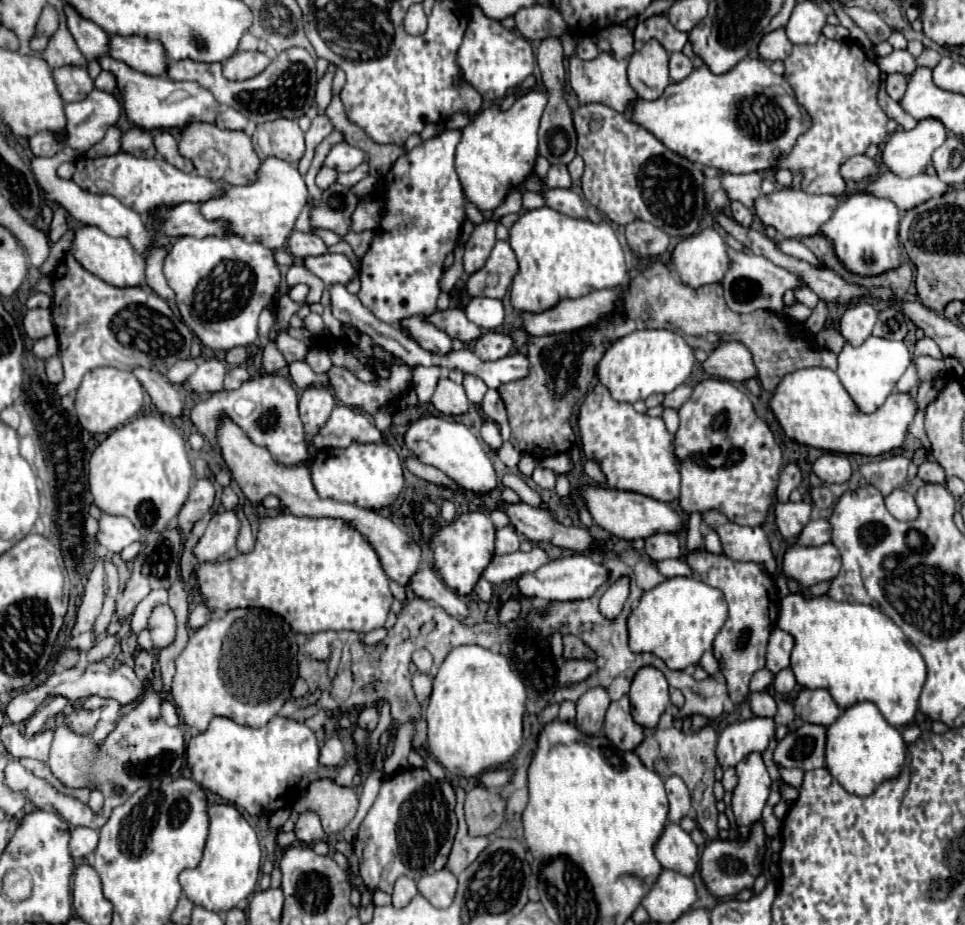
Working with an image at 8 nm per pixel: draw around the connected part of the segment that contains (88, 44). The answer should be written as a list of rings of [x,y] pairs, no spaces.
[[[66,5],[64,11],[68,17],[68,29],[74,35],[76,43],[80,45],[80,51],[84,53],[84,57],[88,61],[96,61],[108,55],[110,35],[102,27],[98,27],[94,21],[86,21],[84,17],[80,17],[70,5]]]

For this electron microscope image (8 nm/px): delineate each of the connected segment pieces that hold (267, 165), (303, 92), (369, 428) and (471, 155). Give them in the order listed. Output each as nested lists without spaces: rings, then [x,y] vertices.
[[[268,157],[262,161],[258,179],[250,185],[228,185],[224,197],[216,197],[200,205],[204,217],[224,217],[232,225],[232,233],[244,237],[244,241],[258,241],[268,249],[280,249],[286,245],[300,211],[310,203],[310,195],[304,177],[288,161]]]
[[[286,49],[282,51],[272,63],[256,77],[244,79],[244,81],[228,81],[222,75],[220,63],[198,63],[198,61],[176,61],[168,67],[168,77],[174,81],[196,81],[204,85],[208,91],[214,93],[216,101],[220,105],[232,107],[244,117],[248,117],[252,123],[264,123],[274,121],[280,117],[286,119],[298,119],[308,113],[308,109],[314,107],[314,95],[316,95],[316,61],[306,49]]]
[[[336,405],[326,425],[314,435],[312,445],[324,447],[348,447],[352,443],[380,443],[382,433],[374,427],[370,417],[360,409]]]
[[[530,91],[522,95],[520,99],[516,99],[516,103],[508,111],[502,111],[500,105],[482,109],[480,113],[472,117],[470,125],[462,129],[462,139],[456,147],[454,167],[462,183],[466,201],[474,203],[480,211],[494,211],[504,201],[504,197],[510,193],[510,189],[520,187],[534,173],[534,163],[538,157],[538,151],[536,151],[538,149],[538,125],[540,125],[544,105],[546,105],[546,95],[538,91]]]

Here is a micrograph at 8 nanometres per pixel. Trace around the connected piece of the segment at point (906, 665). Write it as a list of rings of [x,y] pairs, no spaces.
[[[794,593],[784,597],[780,603],[778,627],[796,639],[790,667],[800,687],[830,691],[842,711],[856,703],[872,701],[876,703],[884,719],[894,727],[902,727],[914,719],[918,711],[918,697],[926,681],[926,663],[920,651],[904,637],[902,629],[882,611],[876,611],[870,605],[858,605],[848,601],[840,603],[826,595],[804,599],[802,595]]]

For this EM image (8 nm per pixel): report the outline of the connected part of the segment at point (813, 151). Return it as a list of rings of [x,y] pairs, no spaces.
[[[820,37],[814,45],[794,45],[792,53],[784,59],[784,79],[790,83],[794,89],[794,95],[798,103],[808,111],[812,125],[806,133],[802,133],[794,145],[794,149],[776,161],[772,171],[778,169],[788,169],[792,175],[802,173],[802,191],[804,193],[830,193],[830,195],[844,195],[846,193],[846,181],[840,175],[840,167],[844,165],[846,159],[852,155],[864,153],[868,145],[884,143],[886,141],[886,123],[888,117],[880,111],[878,105],[878,87],[880,87],[880,69],[874,61],[866,57],[866,53],[850,39],[846,41],[836,41],[828,37]]]

